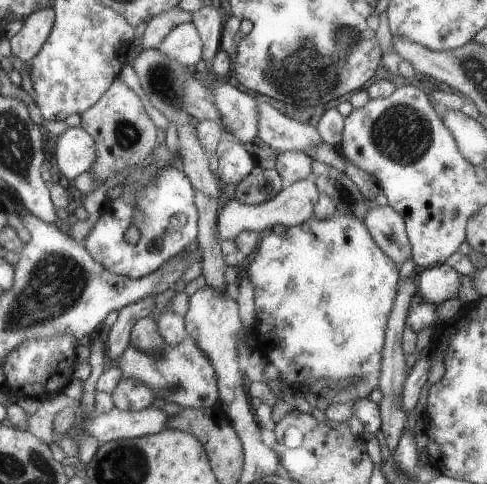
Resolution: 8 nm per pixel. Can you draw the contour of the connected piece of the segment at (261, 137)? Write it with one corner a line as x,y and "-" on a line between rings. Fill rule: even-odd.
258,102
257,142
280,151
306,153
308,148
323,142
316,126
287,118
267,102

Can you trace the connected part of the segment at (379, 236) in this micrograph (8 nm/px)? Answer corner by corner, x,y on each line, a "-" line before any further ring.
375,206
368,208
364,225
375,240
375,244
396,264
402,265
412,255
410,238
404,218
394,208

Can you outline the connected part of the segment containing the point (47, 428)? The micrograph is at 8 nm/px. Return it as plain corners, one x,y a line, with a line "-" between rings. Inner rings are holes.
62,393
60,396
54,396
52,400
44,401
33,415
28,416
28,427
26,430
39,437
40,440
44,440
47,444
51,444
58,437
53,427
56,414
62,408
76,408
78,404
81,404
80,400
70,400
68,396

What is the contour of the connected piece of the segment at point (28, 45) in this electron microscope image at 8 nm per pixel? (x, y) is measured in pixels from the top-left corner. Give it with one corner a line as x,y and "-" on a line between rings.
53,7
32,12
23,22
22,30
10,39
12,55
28,63
47,43
48,36
55,28
55,20

